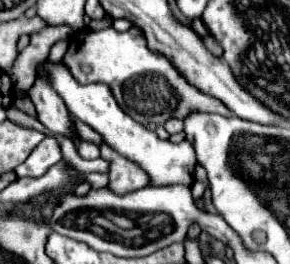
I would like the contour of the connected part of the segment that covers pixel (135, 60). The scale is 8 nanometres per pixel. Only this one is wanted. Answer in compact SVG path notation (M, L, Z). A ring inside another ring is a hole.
M108 27L104 31L82 29L70 37L70 45L62 61L68 65L78 83L106 83L112 89L114 97L118 97L122 111L126 111L138 123L148 119L148 123L164 125L166 119L182 119L192 109L232 117L232 111L224 103L220 103L220 99L200 93L188 83L188 79L172 65L166 55L152 51L140 27L130 27L122 33L114 27ZM84 65L90 67L90 71L84 71Z

